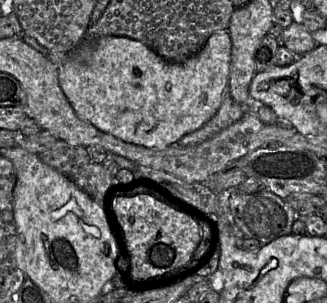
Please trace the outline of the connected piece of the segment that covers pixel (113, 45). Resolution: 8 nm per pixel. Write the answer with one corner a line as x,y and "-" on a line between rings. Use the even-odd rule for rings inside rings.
228,31
213,33
201,48
201,50
183,63
172,63
164,60
143,43
125,36
104,36
97,40
82,40
82,42
71,52
68,52
67,59
58,66
58,78
60,87
73,107
77,115
98,128
125,142
133,143
152,149
164,149
171,144
177,143
184,135
202,127
218,111
224,94
228,89
228,80
231,61
231,38

